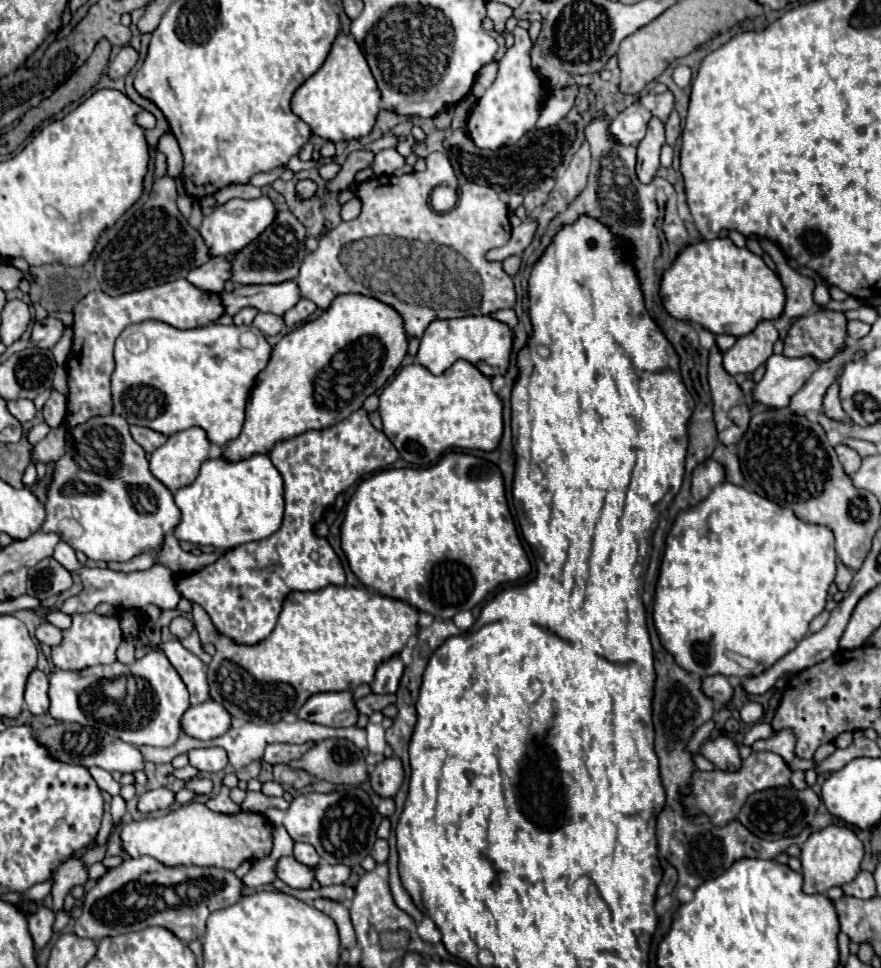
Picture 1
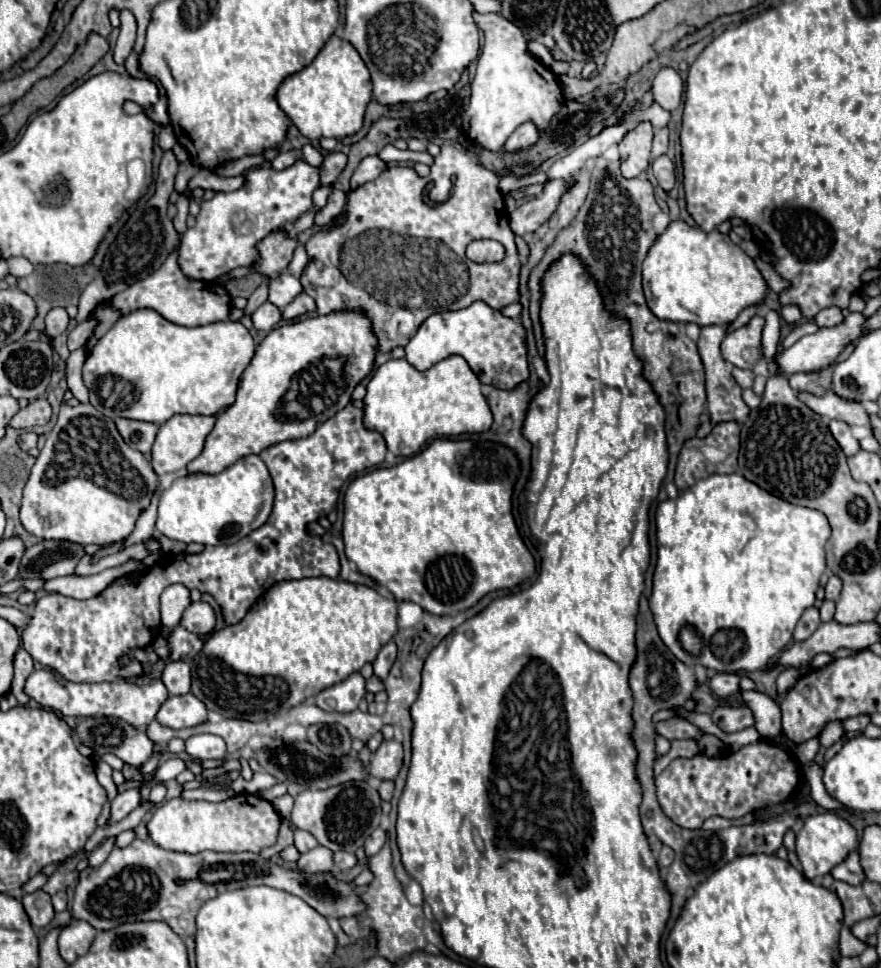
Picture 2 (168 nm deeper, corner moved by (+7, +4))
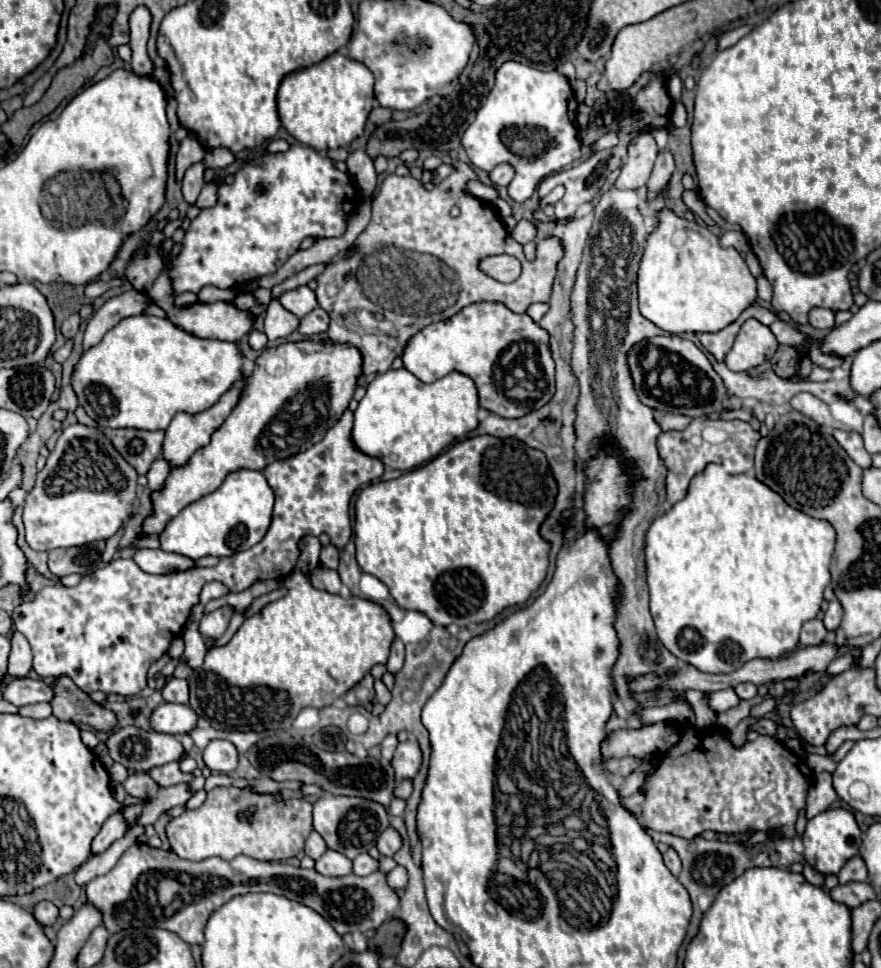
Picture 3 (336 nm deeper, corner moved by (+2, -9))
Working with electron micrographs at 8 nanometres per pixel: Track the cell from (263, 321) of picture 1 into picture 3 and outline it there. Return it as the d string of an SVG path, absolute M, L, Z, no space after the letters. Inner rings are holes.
M272 297L268 303L268 309L266 309L266 317L264 317L264 333L268 335L268 339L274 341L280 337L286 337L292 331L296 331L298 325L300 325L300 317L286 311L280 305L280 301L276 297Z

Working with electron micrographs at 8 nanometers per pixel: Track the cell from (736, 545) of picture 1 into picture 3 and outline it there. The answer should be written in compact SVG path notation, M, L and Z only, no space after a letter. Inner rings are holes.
M710 463L704 471L696 473L690 481L686 497L672 505L670 511L654 519L646 533L646 579L648 579L649 608L664 647L676 655L680 661L686 661L700 671L734 671L734 667L742 667L742 663L756 657L778 659L780 655L792 651L798 645L800 627L804 621L810 621L820 611L822 591L830 583L830 561L834 553L836 533L828 521L814 519L798 509L792 509L776 491L766 487L762 481L750 475L728 475L722 465Z

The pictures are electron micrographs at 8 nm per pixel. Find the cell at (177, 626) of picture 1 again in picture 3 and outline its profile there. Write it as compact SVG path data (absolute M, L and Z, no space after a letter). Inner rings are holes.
M228 605L226 607L220 607L220 609L216 609L216 611L208 613L208 615L204 615L202 621L200 621L200 633L204 637L218 639L226 631L232 615L234 615L234 609L228 607Z

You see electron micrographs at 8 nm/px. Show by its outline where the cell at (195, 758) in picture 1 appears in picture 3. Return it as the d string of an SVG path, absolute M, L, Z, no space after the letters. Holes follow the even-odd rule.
M224 739L210 741L208 747L204 749L204 763L210 767L210 771L230 773L238 767L238 751L230 741Z

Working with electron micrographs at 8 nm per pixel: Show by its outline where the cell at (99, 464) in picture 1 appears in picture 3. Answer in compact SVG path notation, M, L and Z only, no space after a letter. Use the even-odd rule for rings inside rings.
M70 425L58 437L48 463L26 497L22 511L26 541L36 551L110 539L132 515L138 473L114 451L110 437L86 425Z

